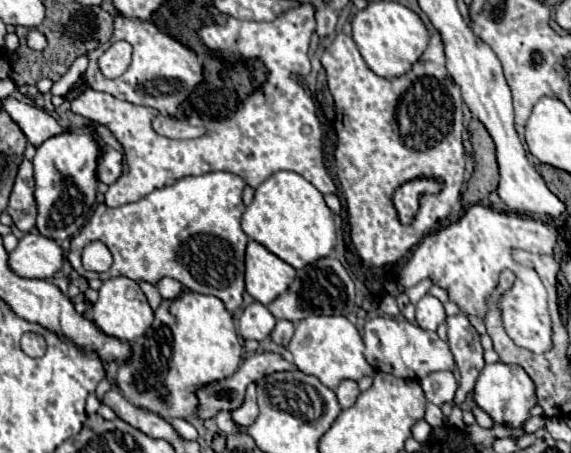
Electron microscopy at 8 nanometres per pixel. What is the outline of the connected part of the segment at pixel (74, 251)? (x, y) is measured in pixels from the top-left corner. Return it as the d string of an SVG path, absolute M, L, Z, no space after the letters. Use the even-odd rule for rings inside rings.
M210 171L184 177L170 187L154 189L140 201L116 209L102 203L94 209L80 233L72 237L68 261L86 279L106 281L124 275L156 285L160 277L172 277L190 291L216 295L224 301L226 309L234 313L242 303L244 251L248 245L248 235L240 227L246 209L242 203L244 187L246 181L240 175ZM92 241L102 241L114 257L114 265L106 273L94 273L82 267L82 249Z

